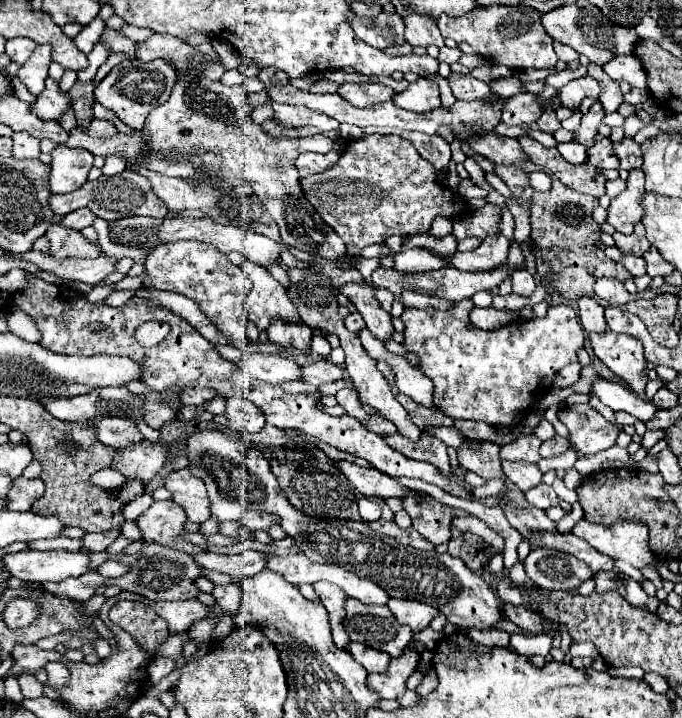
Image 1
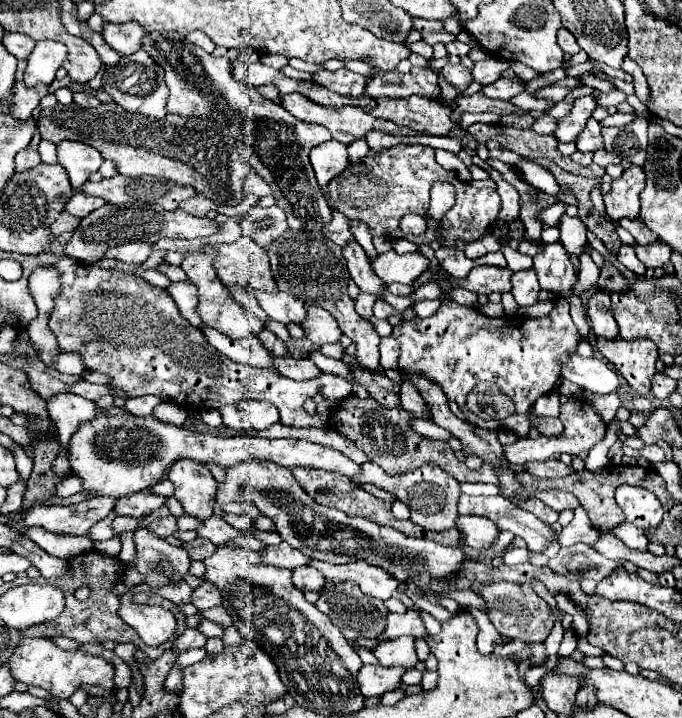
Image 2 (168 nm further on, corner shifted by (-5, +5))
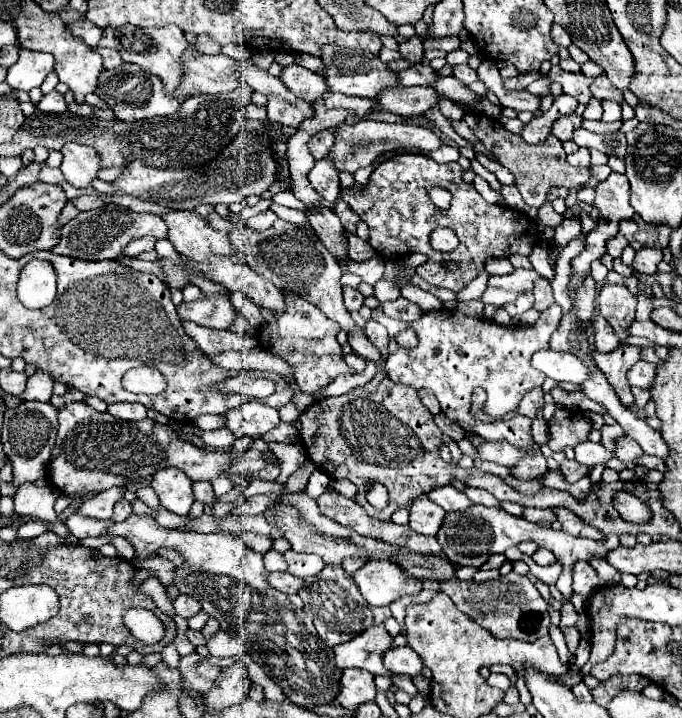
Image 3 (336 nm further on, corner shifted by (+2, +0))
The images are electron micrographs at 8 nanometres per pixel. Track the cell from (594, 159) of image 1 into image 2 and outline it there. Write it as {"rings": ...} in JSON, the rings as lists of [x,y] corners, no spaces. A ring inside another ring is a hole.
{"rings":[[[594,117],[588,119],[588,125],[586,125],[584,133],[580,133],[580,137],[576,141],[576,147],[582,153],[594,153],[594,151],[598,151],[598,149],[604,147],[604,141],[602,141],[602,125]]]}

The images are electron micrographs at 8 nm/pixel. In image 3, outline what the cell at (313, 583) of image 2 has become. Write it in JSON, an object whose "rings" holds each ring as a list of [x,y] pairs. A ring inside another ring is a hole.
{"rings":[[[271,572],[267,576],[267,584],[283,594],[297,594],[297,590],[303,586],[303,580],[295,578],[289,572]]]}

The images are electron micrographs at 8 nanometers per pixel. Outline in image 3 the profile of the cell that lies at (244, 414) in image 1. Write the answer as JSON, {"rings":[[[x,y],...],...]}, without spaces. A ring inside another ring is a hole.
{"rings":[[[249,400],[227,414],[227,428],[235,434],[235,438],[261,436],[275,426],[279,426],[279,412],[257,400]]]}

